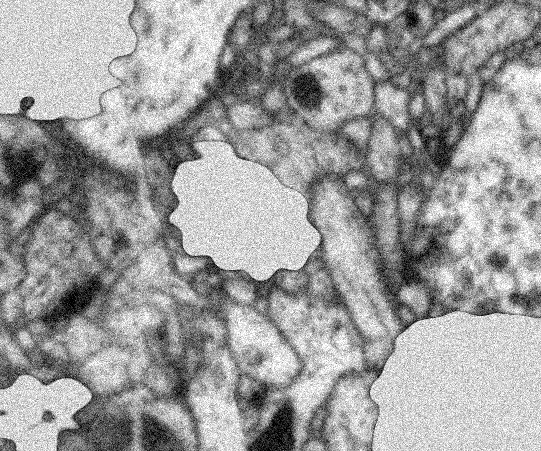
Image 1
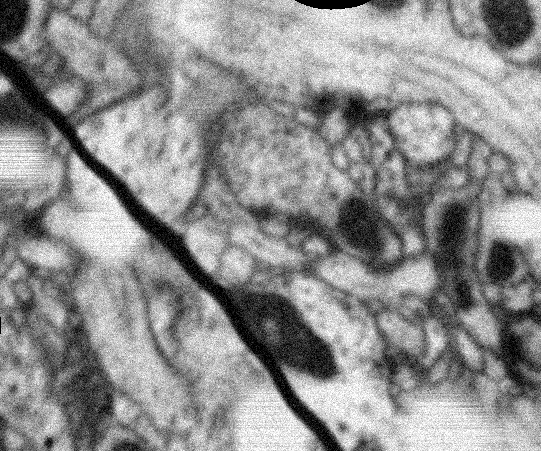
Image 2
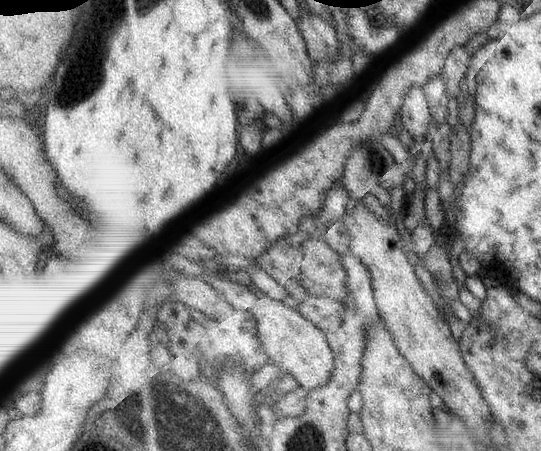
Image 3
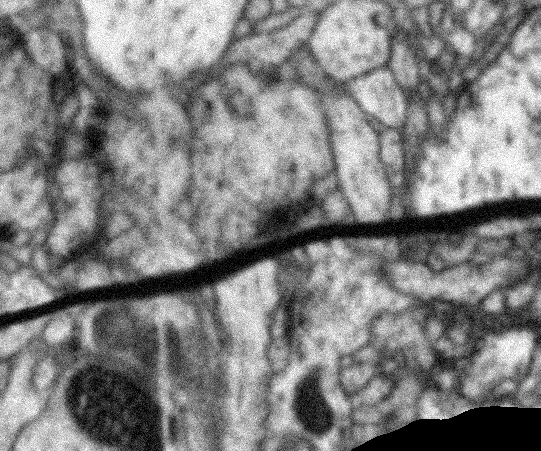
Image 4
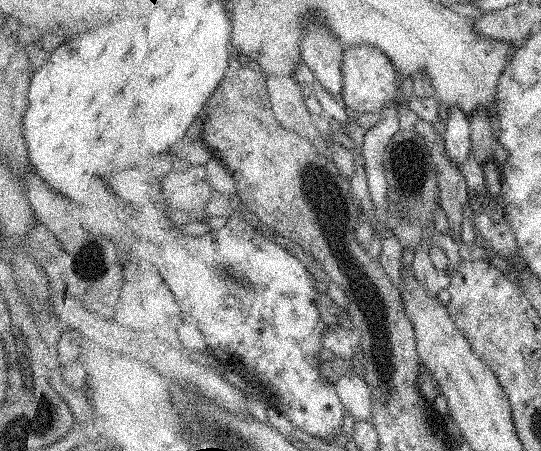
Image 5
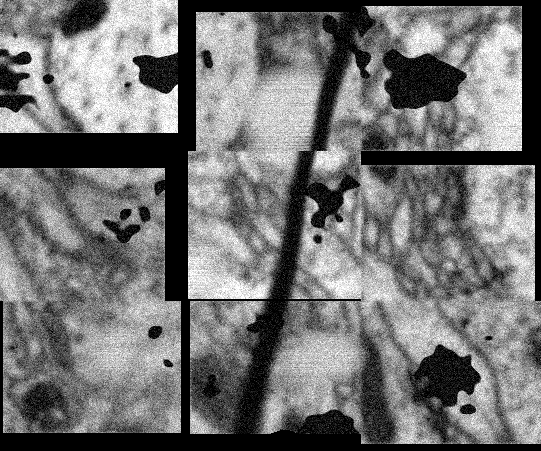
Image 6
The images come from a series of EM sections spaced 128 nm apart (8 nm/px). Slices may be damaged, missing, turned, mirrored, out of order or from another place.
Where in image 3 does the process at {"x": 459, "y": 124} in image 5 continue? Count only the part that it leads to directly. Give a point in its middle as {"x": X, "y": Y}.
{"x": 416, "y": 116}

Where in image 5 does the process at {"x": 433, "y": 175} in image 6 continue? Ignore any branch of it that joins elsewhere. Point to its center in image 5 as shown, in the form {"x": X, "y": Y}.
{"x": 454, "y": 195}

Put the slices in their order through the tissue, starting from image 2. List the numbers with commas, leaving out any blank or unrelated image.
2, 5, 6, 3, 1, 4

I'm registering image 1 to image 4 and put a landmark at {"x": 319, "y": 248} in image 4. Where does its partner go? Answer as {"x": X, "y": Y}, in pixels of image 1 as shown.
{"x": 285, "y": 320}

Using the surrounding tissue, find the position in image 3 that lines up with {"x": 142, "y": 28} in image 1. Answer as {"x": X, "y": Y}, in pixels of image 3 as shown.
{"x": 146, "y": 80}

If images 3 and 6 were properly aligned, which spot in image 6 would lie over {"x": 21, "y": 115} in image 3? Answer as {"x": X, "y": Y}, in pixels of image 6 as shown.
{"x": 29, "y": 30}

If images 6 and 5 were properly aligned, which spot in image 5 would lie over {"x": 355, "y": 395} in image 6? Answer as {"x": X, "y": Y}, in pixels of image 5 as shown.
{"x": 359, "y": 412}

